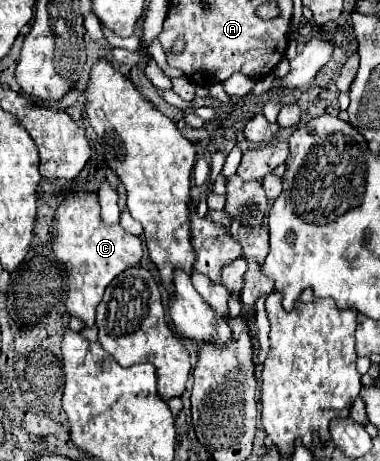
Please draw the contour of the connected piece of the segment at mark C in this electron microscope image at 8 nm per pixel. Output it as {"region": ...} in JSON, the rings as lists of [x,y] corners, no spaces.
{"region":[[[97,195],[69,197],[55,215],[57,237],[53,243],[55,255],[65,263],[69,271],[69,297],[65,307],[71,317],[77,317],[85,327],[95,325],[95,307],[103,299],[105,287],[127,267],[141,261],[141,239],[123,231],[121,225],[105,227],[99,219]]]}

